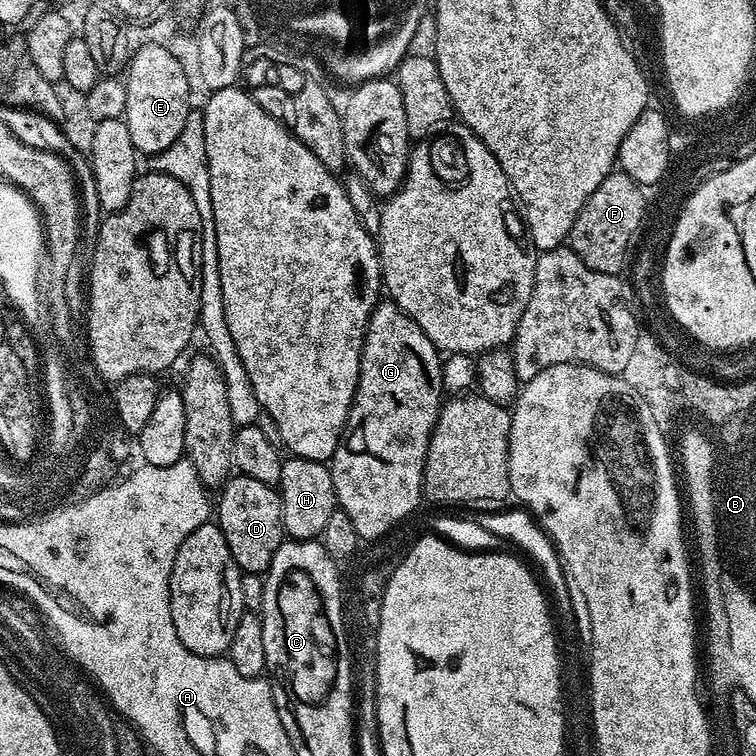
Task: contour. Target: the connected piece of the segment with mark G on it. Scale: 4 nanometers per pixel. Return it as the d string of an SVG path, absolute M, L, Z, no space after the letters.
M395 302L384 303L377 303L376 309L370 314L352 409L330 461L339 511L347 514L350 522L354 522L354 530L358 530L364 542L386 535L422 501L426 454L446 396L442 382L441 353Z

